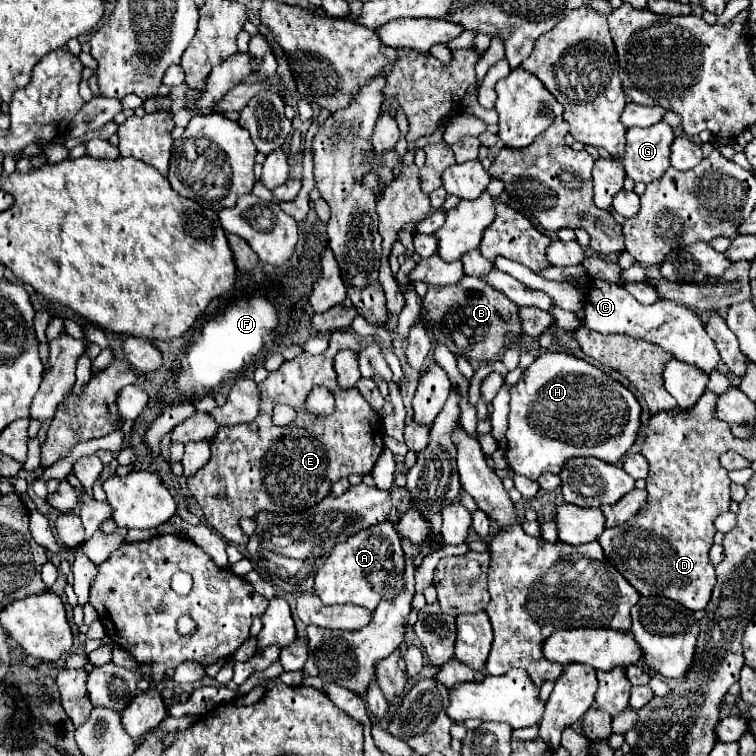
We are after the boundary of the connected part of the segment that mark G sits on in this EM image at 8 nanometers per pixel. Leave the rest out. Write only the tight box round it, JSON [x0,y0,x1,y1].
[623,122,673,184]

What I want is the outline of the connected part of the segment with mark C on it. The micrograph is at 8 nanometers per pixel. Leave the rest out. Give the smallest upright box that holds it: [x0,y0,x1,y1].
[583,280,719,374]

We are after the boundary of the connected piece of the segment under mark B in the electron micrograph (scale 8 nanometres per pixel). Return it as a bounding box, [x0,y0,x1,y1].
[423,276,523,362]

